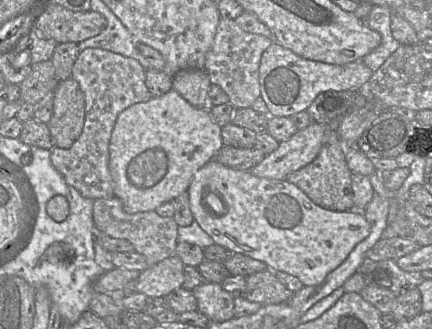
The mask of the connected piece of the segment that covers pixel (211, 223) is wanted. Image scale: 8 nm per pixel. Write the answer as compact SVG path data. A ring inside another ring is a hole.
M215 159L210 160L204 166L196 171L190 185L187 189L189 195L189 205L193 214L194 220L200 225L200 227L211 236L214 242L228 249L230 253L239 253L253 259L264 262L272 271L282 271L293 275L298 278L303 286L315 286L320 284L325 277L337 268L348 257L354 247L365 238L368 237L371 231L371 226L366 220L363 212L361 211L332 211L322 208L309 199L309 197L295 184L288 182L286 179L274 180L269 178L263 178L255 176L251 171L242 171L227 167ZM209 191L217 193L225 205L224 213L212 213L205 204L205 193Z

